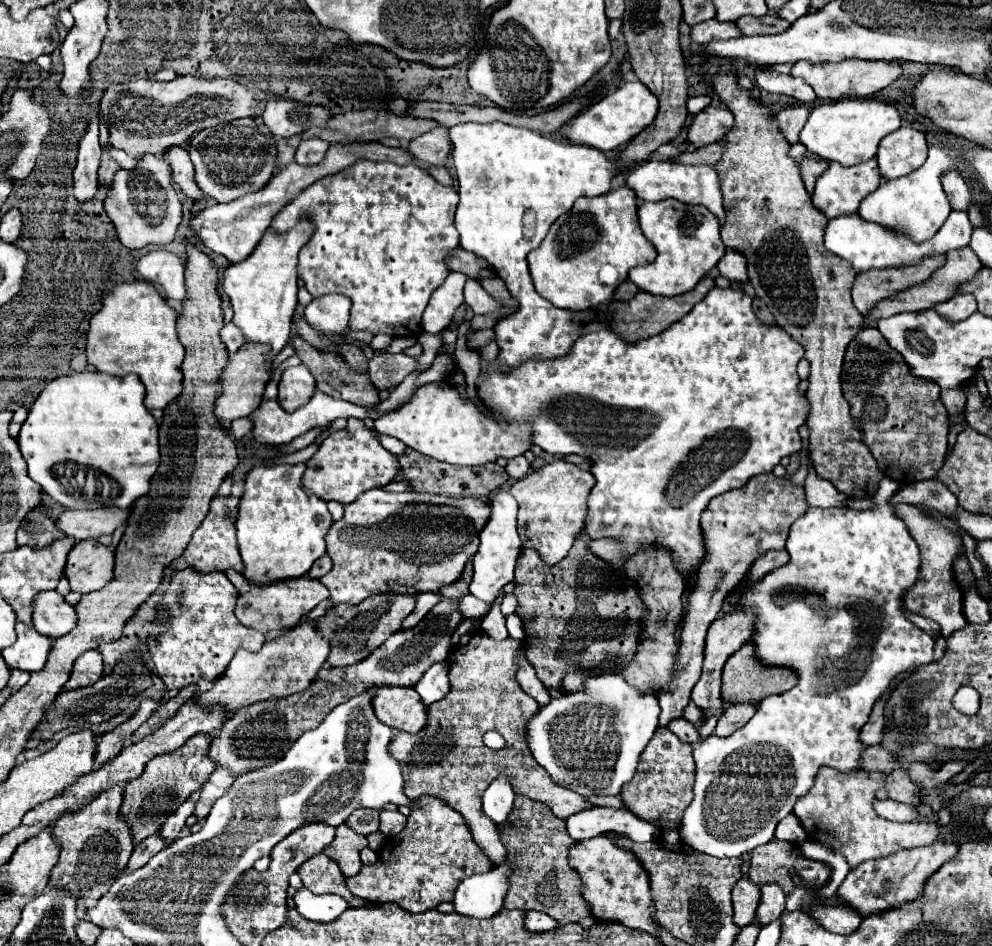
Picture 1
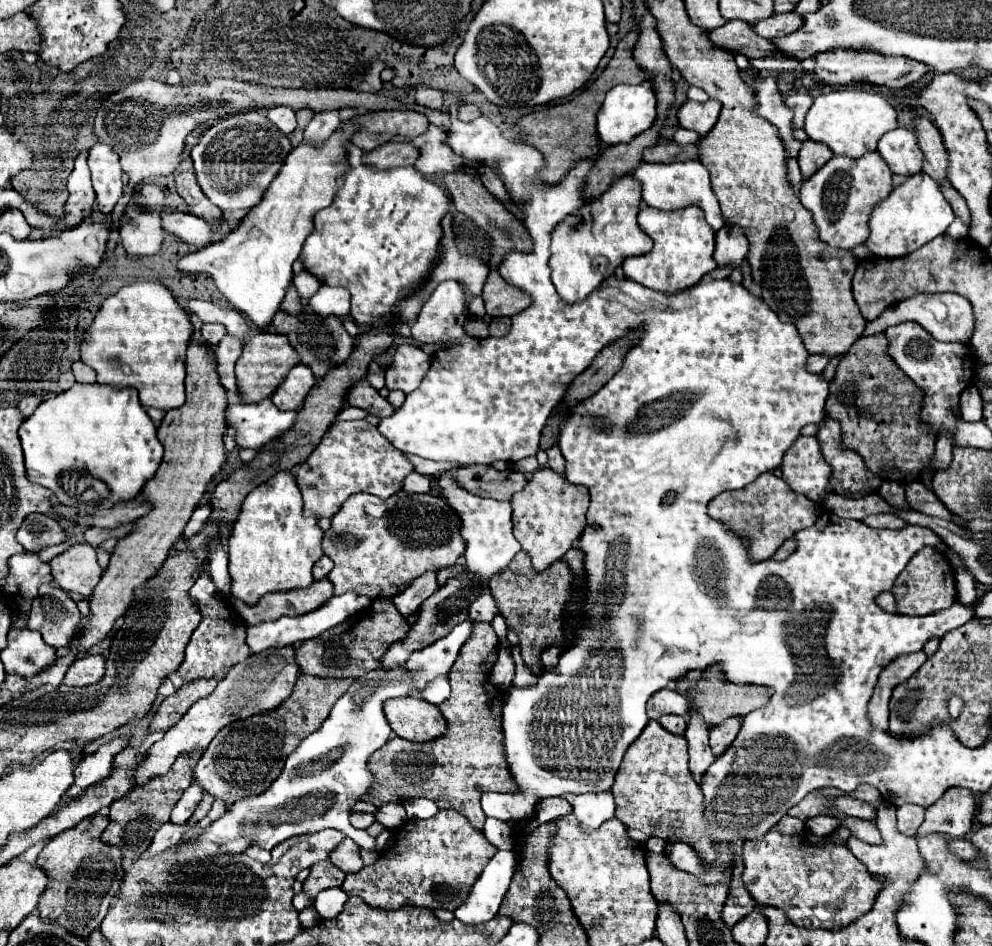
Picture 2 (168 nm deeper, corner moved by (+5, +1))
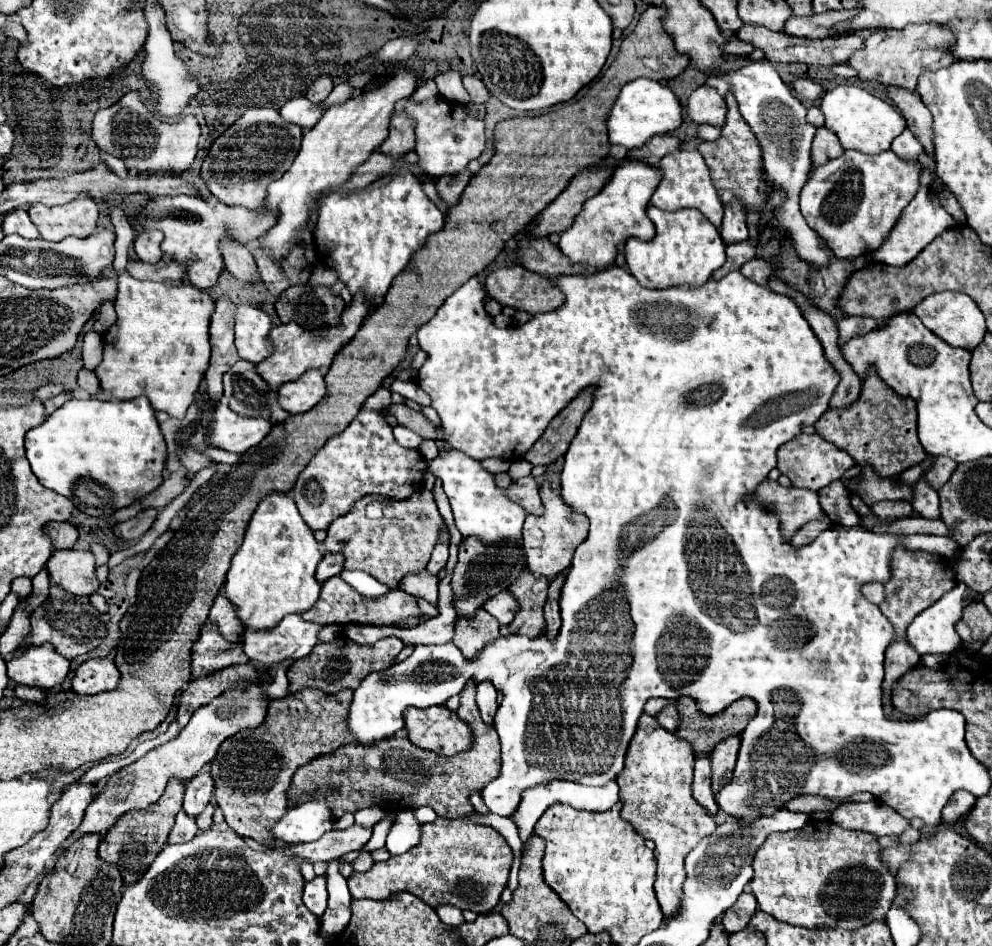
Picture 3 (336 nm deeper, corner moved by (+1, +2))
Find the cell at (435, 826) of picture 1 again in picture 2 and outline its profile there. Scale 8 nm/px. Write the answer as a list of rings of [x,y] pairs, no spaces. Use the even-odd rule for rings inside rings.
[[[441,809],[437,815],[405,823],[393,833],[399,835],[391,839],[377,863],[345,877],[341,889],[347,895],[357,895],[371,907],[383,909],[415,905],[453,911],[465,901],[471,885],[497,851],[497,847],[493,847],[485,835],[471,827],[471,823],[455,809]]]

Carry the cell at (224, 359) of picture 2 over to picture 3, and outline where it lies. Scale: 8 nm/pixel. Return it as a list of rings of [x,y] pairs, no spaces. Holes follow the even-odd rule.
[[[237,360],[237,364],[225,374],[223,384],[223,396],[231,410],[247,418],[255,418],[255,414],[271,418],[271,408],[277,400],[277,392],[269,390],[269,384],[259,376],[255,364]]]

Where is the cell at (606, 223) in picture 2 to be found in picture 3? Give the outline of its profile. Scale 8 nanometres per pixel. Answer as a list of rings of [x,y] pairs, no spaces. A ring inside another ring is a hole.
[[[623,160],[613,170],[611,178],[603,186],[603,190],[589,198],[583,204],[581,214],[575,218],[573,226],[565,230],[559,236],[559,248],[561,252],[573,262],[585,264],[585,276],[599,272],[615,262],[617,252],[625,246],[627,238],[637,236],[641,240],[651,240],[655,236],[653,222],[647,218],[645,210],[651,200],[651,194],[655,192],[655,186],[659,184],[659,168],[647,166],[643,162],[635,160]]]

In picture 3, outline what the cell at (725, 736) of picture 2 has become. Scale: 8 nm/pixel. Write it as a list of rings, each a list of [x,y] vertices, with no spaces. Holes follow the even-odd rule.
[[[727,738],[719,742],[713,752],[711,752],[711,766],[713,766],[713,776],[711,776],[711,788],[713,794],[717,796],[719,790],[731,782],[733,778],[733,768],[737,762],[737,752],[739,752],[739,738]]]

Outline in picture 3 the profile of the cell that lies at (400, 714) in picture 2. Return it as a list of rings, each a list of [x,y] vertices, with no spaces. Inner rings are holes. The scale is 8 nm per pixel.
[[[431,706],[425,710],[419,708],[409,708],[405,712],[405,728],[409,732],[409,740],[425,750],[431,750],[439,756],[455,756],[463,750],[469,750],[473,746],[473,734],[471,728],[451,710],[445,706]]]

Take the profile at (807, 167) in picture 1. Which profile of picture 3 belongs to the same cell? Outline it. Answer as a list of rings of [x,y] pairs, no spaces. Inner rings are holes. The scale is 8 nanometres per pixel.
[[[821,126],[815,134],[815,140],[813,140],[813,152],[811,152],[813,164],[821,166],[841,154],[843,154],[843,148],[841,148],[841,142],[837,140],[837,134],[827,130],[825,126]]]

